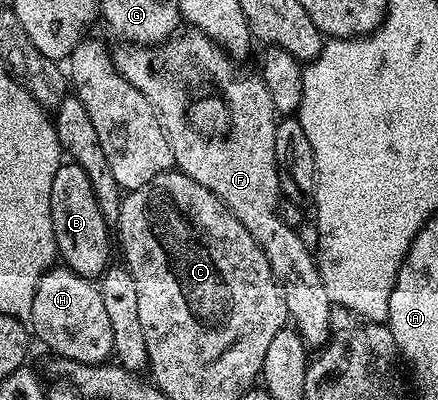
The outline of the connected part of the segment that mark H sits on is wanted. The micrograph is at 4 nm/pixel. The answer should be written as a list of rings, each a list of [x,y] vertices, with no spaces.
[[[63,263],[45,269],[38,279],[38,285],[34,291],[30,329],[35,340],[37,337],[46,348],[53,349],[56,357],[65,357],[87,365],[102,365],[113,356],[114,335],[110,331],[110,318],[106,316],[106,306],[102,304],[102,295],[97,282],[70,271]]]

